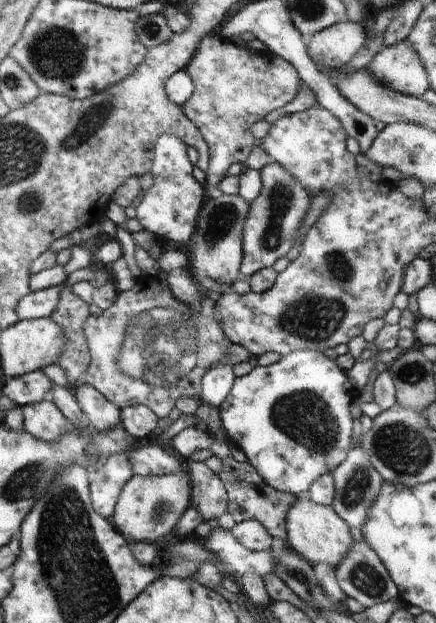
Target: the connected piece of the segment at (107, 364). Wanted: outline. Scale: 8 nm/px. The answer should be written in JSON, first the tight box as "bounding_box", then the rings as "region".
{"bounding_box":[83,277,231,418],"region":[[[145,277],[138,279],[136,287],[119,293],[118,300],[99,318],[91,316],[84,332],[92,353],[92,363],[83,382],[100,389],[120,408],[150,407],[160,418],[169,417],[176,410],[178,397],[197,398],[203,384],[203,376],[216,363],[224,363],[231,342],[224,335],[214,317],[198,313],[176,299],[167,279]]]}

